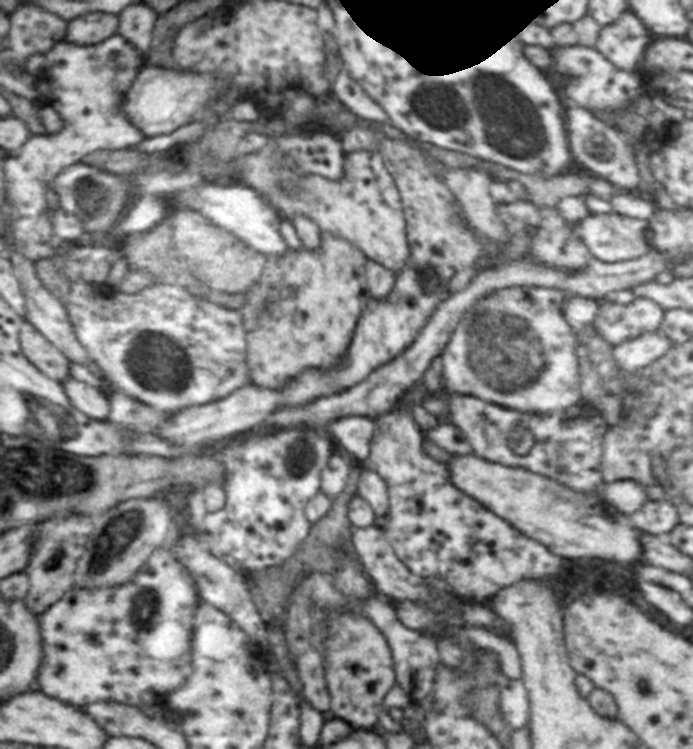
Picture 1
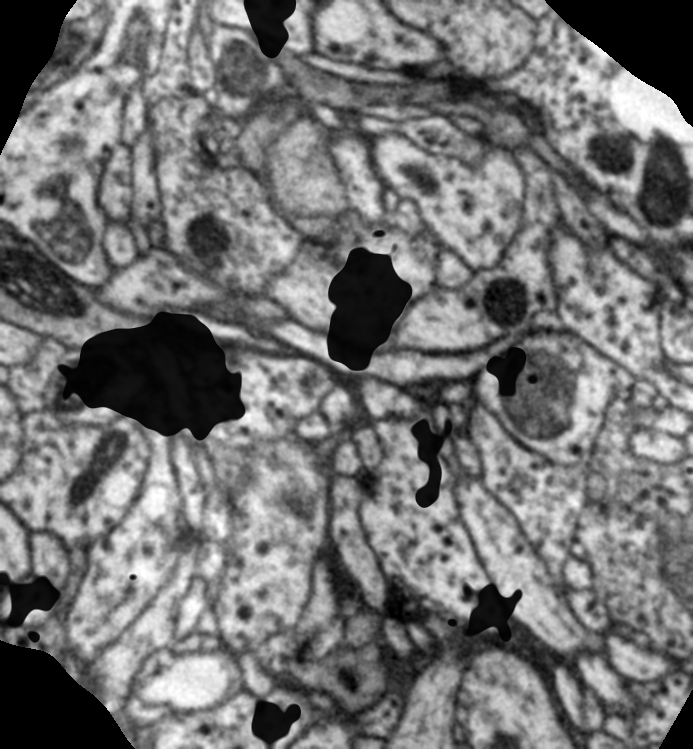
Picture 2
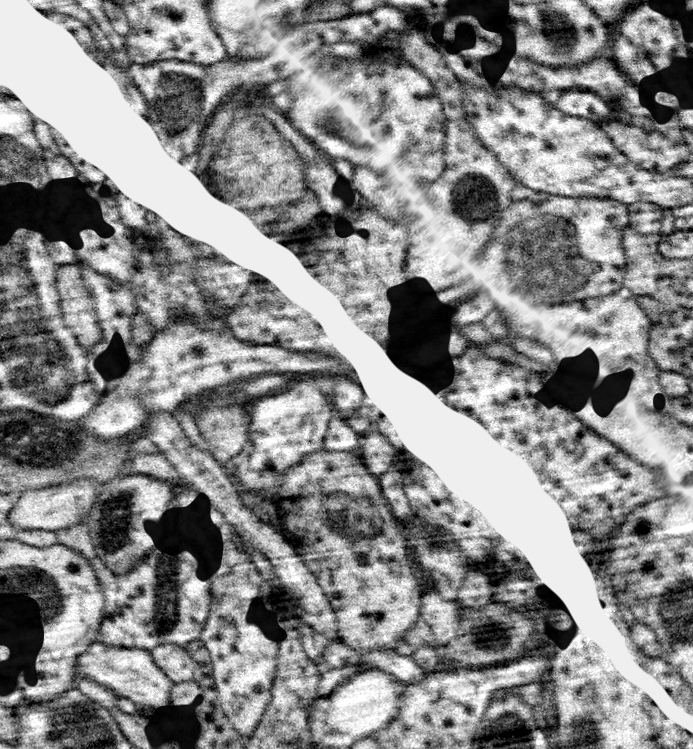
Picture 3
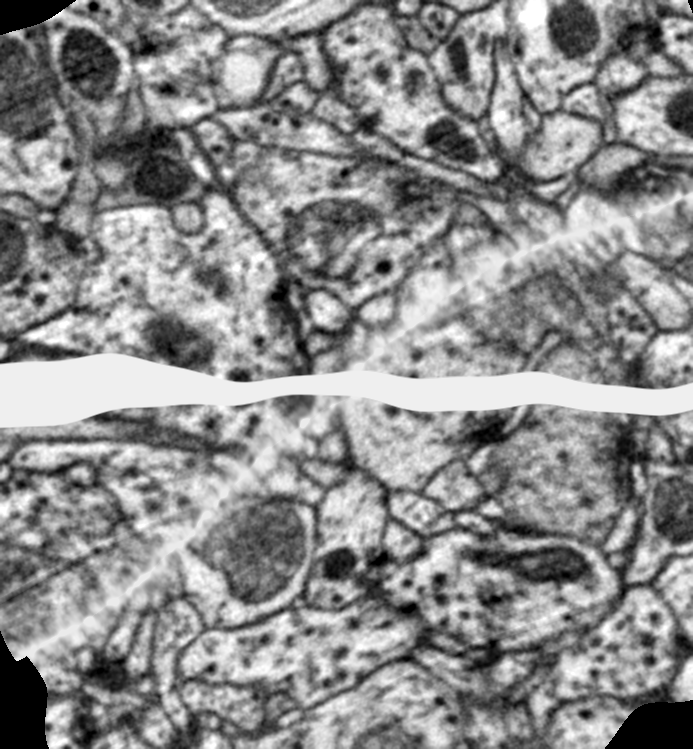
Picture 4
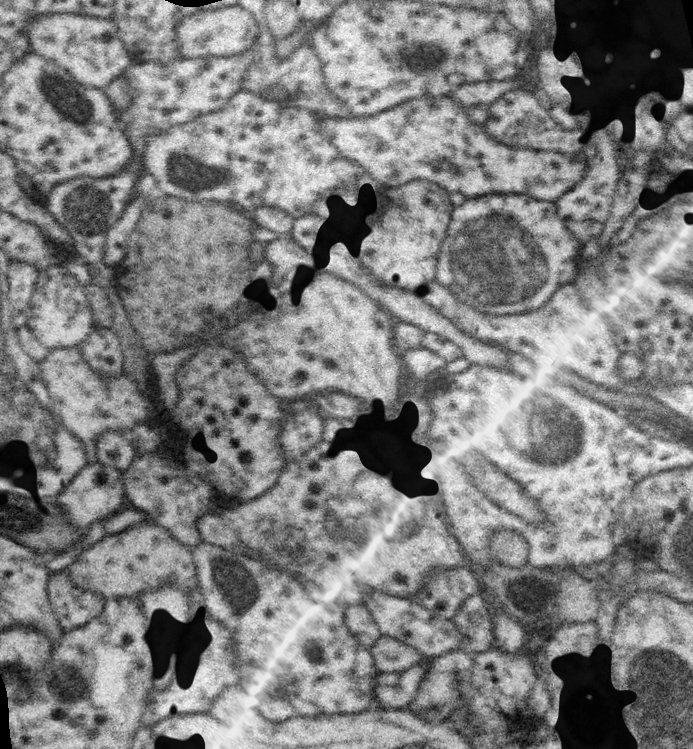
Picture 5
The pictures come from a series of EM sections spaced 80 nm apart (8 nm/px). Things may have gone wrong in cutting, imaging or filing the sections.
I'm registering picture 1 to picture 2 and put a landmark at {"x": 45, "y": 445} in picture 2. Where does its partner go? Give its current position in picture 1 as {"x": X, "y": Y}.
{"x": 72, "y": 631}

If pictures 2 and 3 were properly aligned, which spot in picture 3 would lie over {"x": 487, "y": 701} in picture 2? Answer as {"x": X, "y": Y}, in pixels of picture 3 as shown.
{"x": 648, "y": 569}

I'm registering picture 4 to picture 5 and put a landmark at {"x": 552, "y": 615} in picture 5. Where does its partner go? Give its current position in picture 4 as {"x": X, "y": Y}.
{"x": 139, "y": 157}

